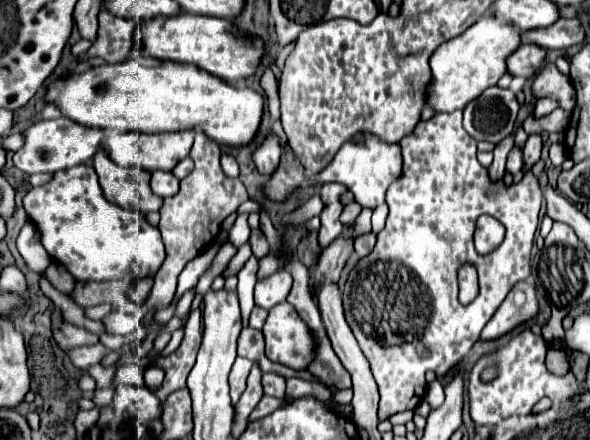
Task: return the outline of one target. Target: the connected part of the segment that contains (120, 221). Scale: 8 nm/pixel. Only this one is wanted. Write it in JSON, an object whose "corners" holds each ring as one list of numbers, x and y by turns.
{"corners":[[76,165,64,171,54,173,54,179,46,185,32,187,26,197,24,197,24,209,28,217,34,221,36,229,40,231,40,241,48,255,64,265,76,281,114,281,114,279,124,279,130,275,134,279,144,279,154,275,160,265,166,259,162,235,158,227,150,225,142,213,134,209,122,209,102,197,102,189,98,185,98,177,94,173,92,165]]}

